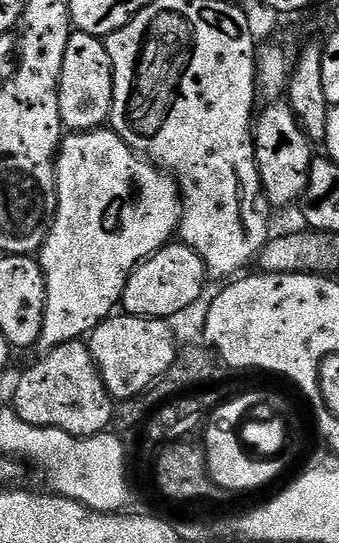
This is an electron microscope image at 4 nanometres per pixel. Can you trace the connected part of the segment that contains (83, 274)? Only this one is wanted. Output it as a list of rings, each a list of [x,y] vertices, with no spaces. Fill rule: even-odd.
[[[108,134],[102,140],[81,148],[78,152],[62,151],[57,157],[57,220],[53,223],[53,232],[49,235],[49,241],[39,253],[39,267],[45,274],[45,328],[41,332],[41,340],[56,346],[66,342],[77,342],[93,329],[100,328],[118,311],[123,297],[131,283],[131,277],[137,269],[142,267],[150,258],[156,257],[157,252],[169,239],[178,235],[181,227],[181,209],[183,201],[178,185],[172,177],[162,174],[158,169],[147,163],[144,159],[133,153],[128,146],[121,141],[116,134]]]

